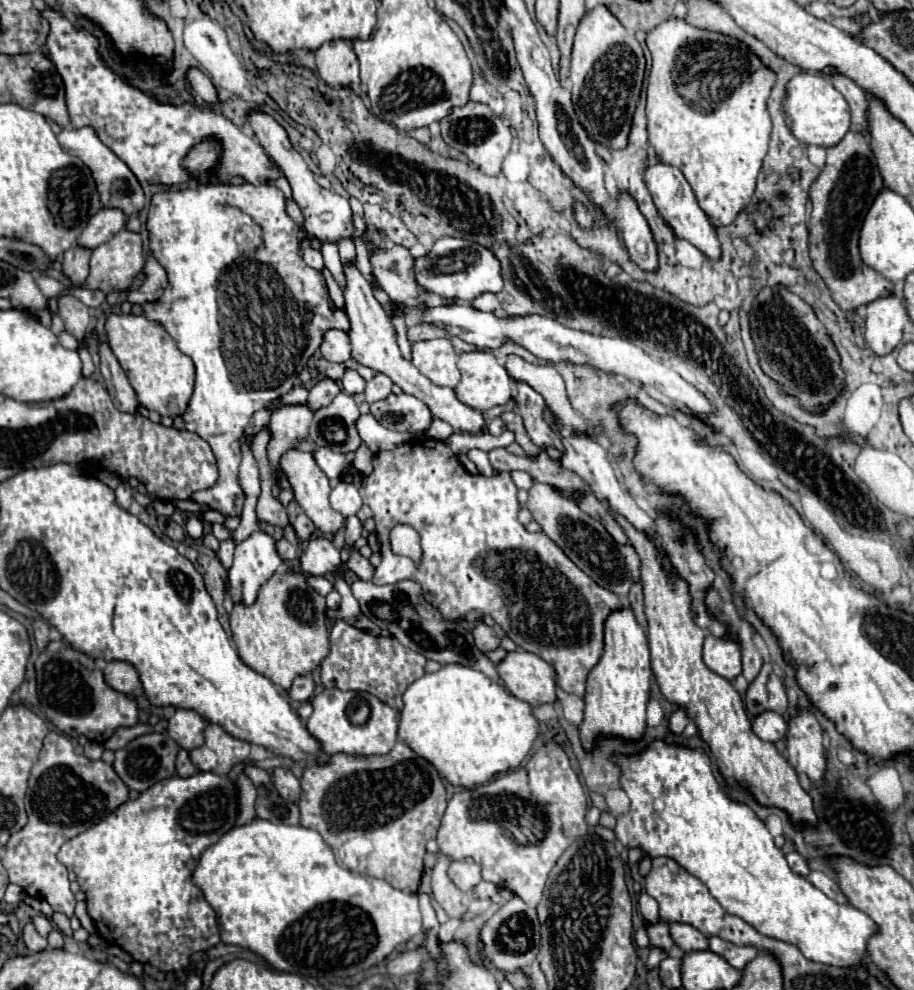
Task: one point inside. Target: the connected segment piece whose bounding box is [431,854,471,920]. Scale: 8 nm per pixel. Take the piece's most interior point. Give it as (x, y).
(454, 902)

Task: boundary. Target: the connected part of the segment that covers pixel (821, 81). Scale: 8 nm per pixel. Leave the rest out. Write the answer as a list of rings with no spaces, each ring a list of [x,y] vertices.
[[[801,72],[787,84],[787,104],[785,112],[793,118],[793,136],[803,144],[817,144],[823,148],[831,148],[839,144],[839,140],[847,134],[851,126],[849,104],[843,94],[835,90],[831,80],[823,74]]]

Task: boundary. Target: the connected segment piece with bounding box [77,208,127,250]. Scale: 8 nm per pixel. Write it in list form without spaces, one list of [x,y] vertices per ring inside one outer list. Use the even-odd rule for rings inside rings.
[[[103,208],[89,220],[85,230],[77,238],[77,244],[87,250],[93,250],[105,240],[111,240],[119,230],[123,230],[125,220],[127,216],[123,212],[117,212],[117,208]]]

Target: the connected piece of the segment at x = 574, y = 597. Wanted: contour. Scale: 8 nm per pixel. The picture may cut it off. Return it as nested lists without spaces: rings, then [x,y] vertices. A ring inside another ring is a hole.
[[[441,440],[401,444],[391,452],[379,452],[373,458],[373,472],[369,476],[359,474],[355,468],[353,472],[355,476],[345,476],[343,480],[359,486],[363,502],[373,510],[375,532],[381,540],[381,564],[375,568],[373,584],[395,584],[405,578],[417,580],[423,586],[425,600],[441,612],[443,620],[475,622],[491,616],[519,648],[537,654],[557,670],[561,690],[579,698],[585,696],[587,674],[603,656],[605,620],[611,612],[621,610],[623,602],[579,570],[547,534],[531,534],[521,526],[517,520],[517,486],[509,472],[473,476]],[[395,524],[409,524],[421,534],[421,568],[415,568],[411,558],[391,552],[389,532]]]

